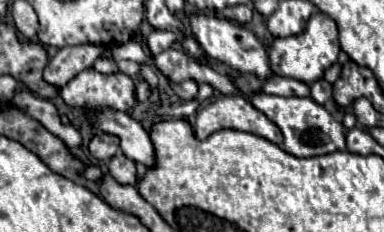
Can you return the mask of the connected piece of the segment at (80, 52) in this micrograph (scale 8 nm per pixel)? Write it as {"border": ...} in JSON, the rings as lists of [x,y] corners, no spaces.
{"border":[[[97,44],[63,46],[49,60],[43,76],[49,84],[55,84],[57,88],[63,88],[81,70],[91,68],[95,64],[95,60],[101,58],[101,52],[105,52],[105,46],[97,46]]]}

